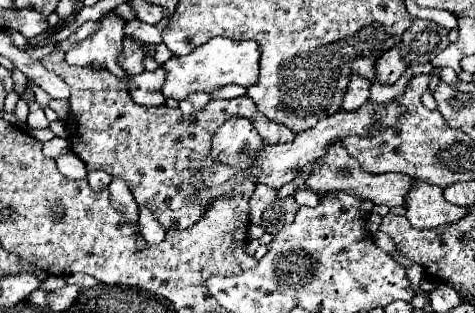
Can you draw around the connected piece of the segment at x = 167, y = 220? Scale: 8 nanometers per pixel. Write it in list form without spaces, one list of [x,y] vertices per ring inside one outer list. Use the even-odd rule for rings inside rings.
[[[53,51],[47,57],[43,57],[41,61],[49,71],[57,73],[71,87],[71,97],[69,97],[71,113],[65,121],[67,139],[71,143],[71,149],[81,157],[81,161],[87,165],[87,169],[103,169],[113,177],[121,177],[129,185],[131,193],[135,195],[135,201],[149,207],[165,229],[187,229],[201,219],[203,211],[207,211],[207,207],[209,207],[209,203],[213,203],[213,199],[225,197],[227,191],[233,189],[239,181],[251,179],[253,183],[257,183],[257,167],[251,165],[247,169],[237,169],[237,167],[219,163],[211,157],[211,137],[227,119],[237,117],[237,115],[247,117],[255,125],[255,129],[259,131],[263,141],[269,145],[287,143],[289,139],[293,139],[293,133],[287,127],[263,117],[249,97],[237,97],[237,99],[229,99],[229,101],[211,101],[211,103],[207,103],[205,109],[201,109],[193,115],[183,115],[179,109],[171,109],[165,105],[141,107],[141,105],[133,103],[127,93],[127,85],[123,81],[109,75],[109,71],[95,71],[95,69],[87,69],[87,67],[67,65],[61,51]]]

